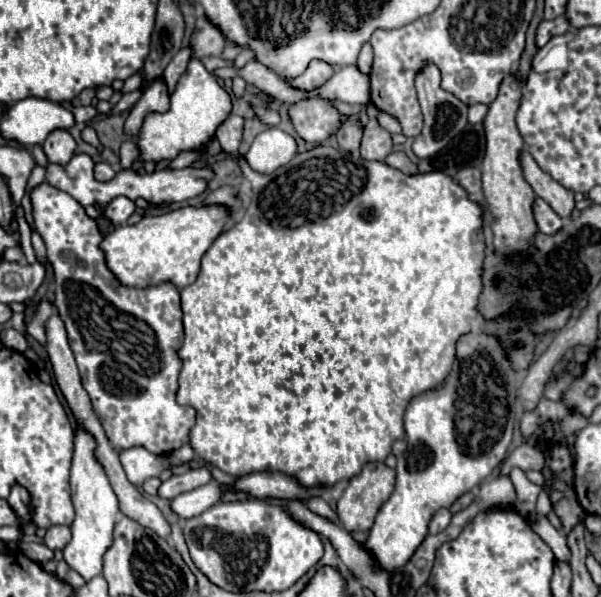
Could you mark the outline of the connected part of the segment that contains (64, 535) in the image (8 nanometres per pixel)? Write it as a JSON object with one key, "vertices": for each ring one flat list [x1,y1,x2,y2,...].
{"vertices":[[52,526,44,534,44,544,50,550,62,550,70,542,70,528,68,526]]}

